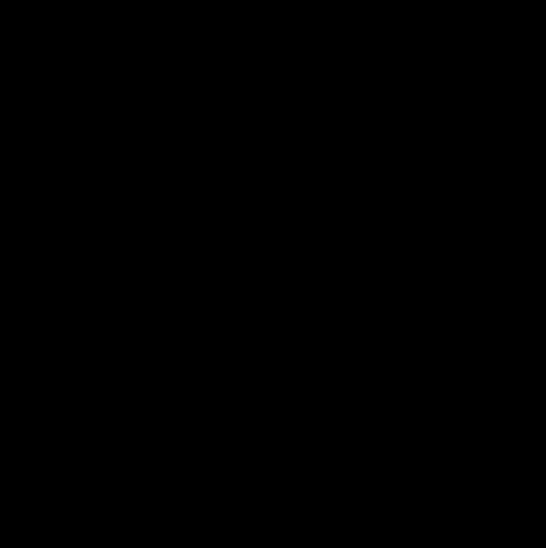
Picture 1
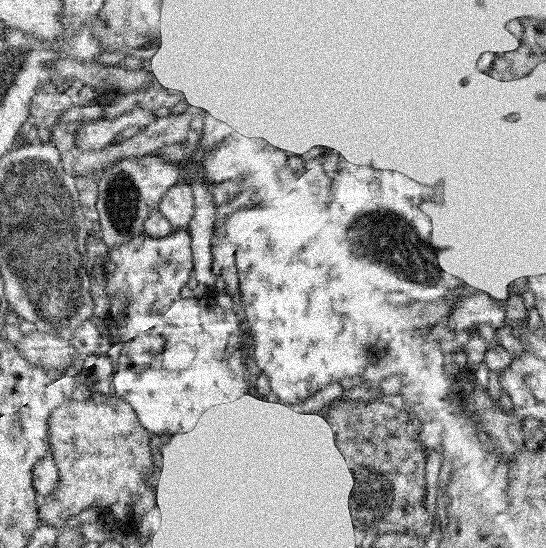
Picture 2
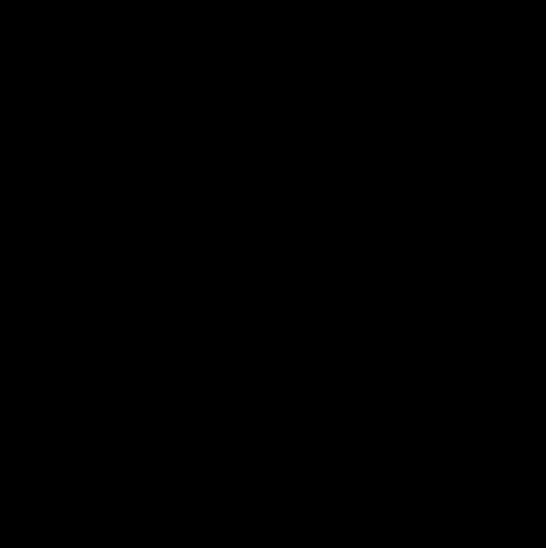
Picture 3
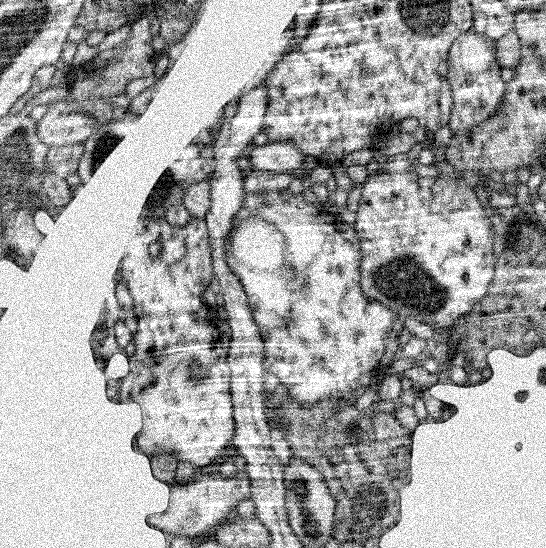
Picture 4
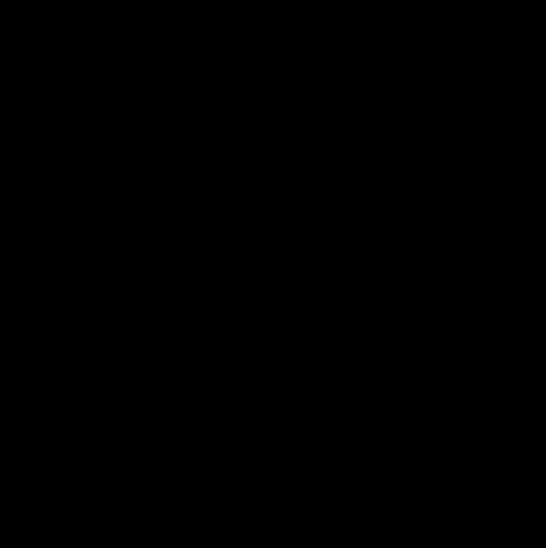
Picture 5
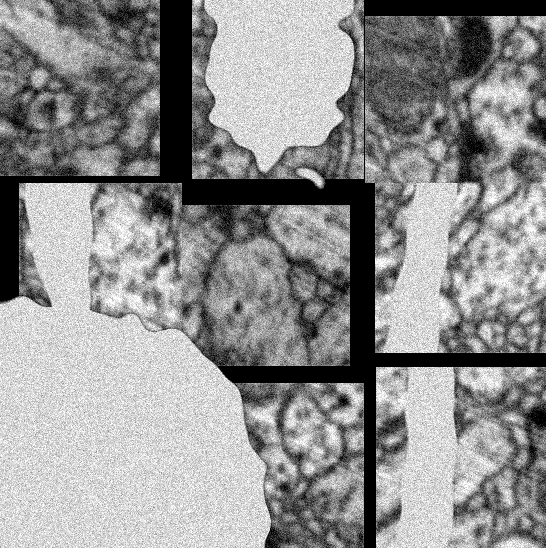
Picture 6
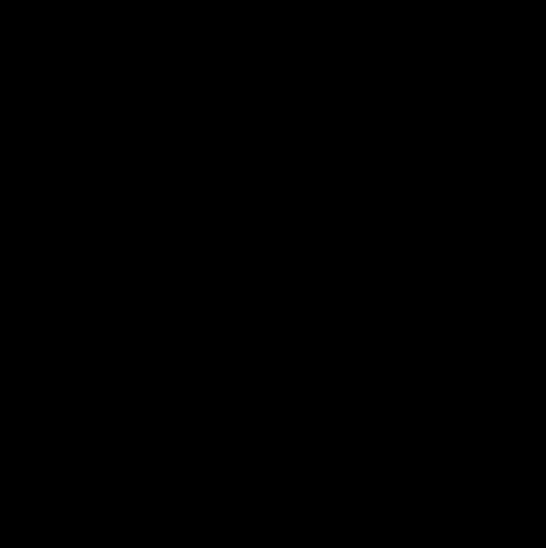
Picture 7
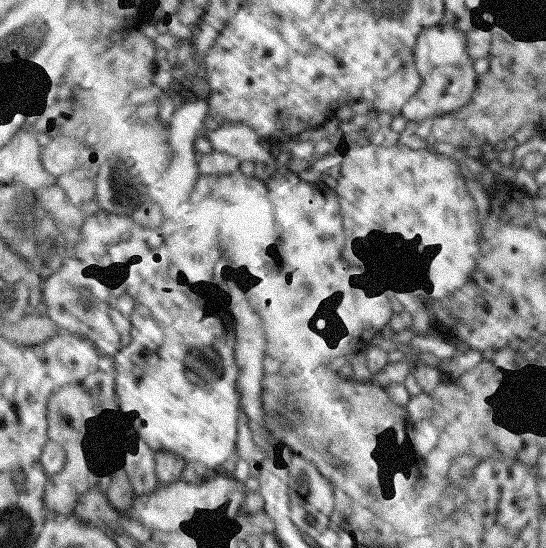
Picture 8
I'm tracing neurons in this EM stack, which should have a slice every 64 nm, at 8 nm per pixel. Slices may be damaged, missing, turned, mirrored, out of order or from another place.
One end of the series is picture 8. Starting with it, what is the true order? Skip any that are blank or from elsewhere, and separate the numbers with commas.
8, 4, 2, 6

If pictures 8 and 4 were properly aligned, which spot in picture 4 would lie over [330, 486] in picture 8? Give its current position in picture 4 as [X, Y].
[332, 498]

